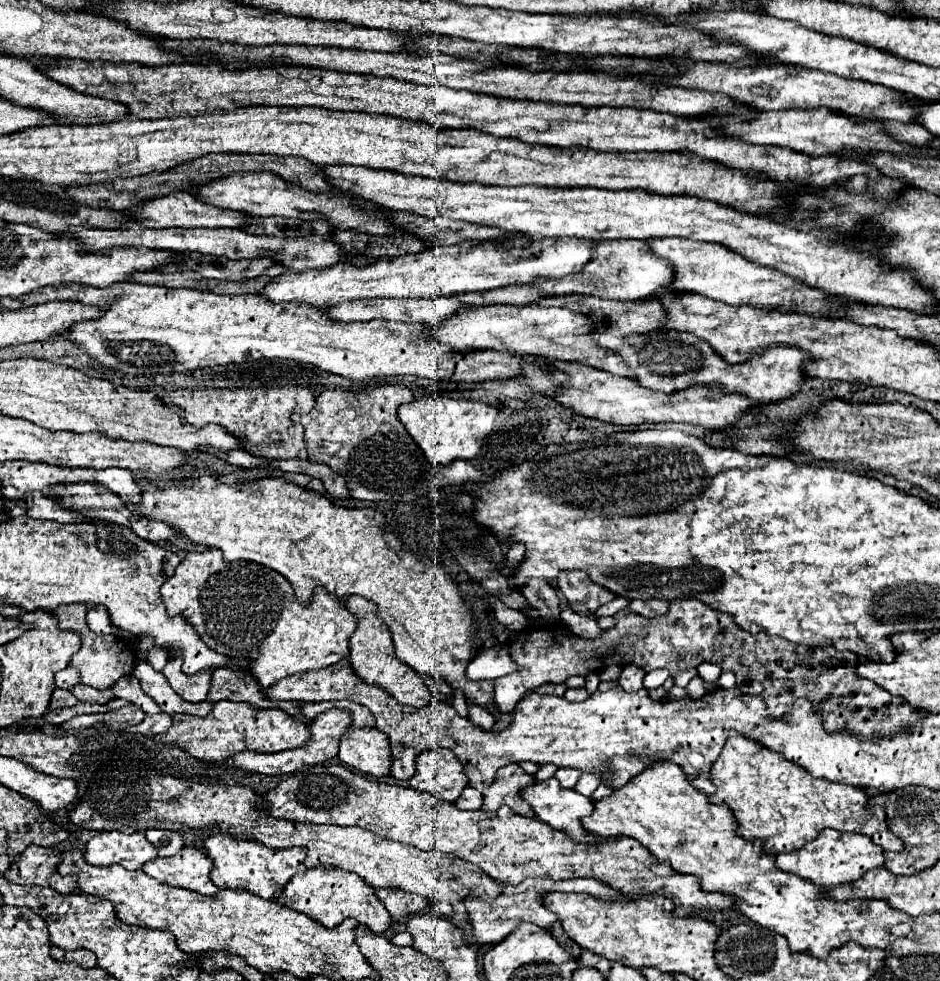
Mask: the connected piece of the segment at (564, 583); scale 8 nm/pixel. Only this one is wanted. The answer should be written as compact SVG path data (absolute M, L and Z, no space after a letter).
M561 571L557 585L567 597L573 611L581 615L593 615L603 603L615 599L615 595L605 591L605 587L591 581L585 571Z

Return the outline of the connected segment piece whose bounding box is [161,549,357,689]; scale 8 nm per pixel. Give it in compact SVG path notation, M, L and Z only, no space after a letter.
M213 549L201 553L187 553L185 561L181 561L173 577L167 579L167 583L161 587L167 613L185 615L185 619L193 623L195 631L213 651L237 659L255 659L255 663L251 663L251 675L259 681L263 689L287 675L323 669L349 655L349 637L357 627L357 619L341 605L341 601L331 597L323 585L315 587L309 605L301 605L297 603L289 581L277 571L247 563L213 565L213 561L219 561L219 555L215 555Z

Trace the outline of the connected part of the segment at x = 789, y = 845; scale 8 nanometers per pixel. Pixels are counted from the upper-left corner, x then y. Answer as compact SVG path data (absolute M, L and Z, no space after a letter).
M729 731L727 743L709 775L711 783L717 787L717 791L709 797L709 803L725 803L735 815L737 833L747 841L761 839L767 853L777 855L803 847L825 827L841 833L857 831L873 837L873 843L887 851L901 851L903 847L901 839L887 829L883 807L865 811L867 793L863 789L827 779L815 779L803 767L797 767L783 755L745 739L737 731Z

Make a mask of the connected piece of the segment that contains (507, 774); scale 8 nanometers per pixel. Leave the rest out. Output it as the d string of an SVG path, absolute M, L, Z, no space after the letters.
M505 765L497 771L495 781L483 791L483 811L497 811L501 805L509 805L519 815L535 815L533 809L521 799L519 791L533 783L535 777L527 775L519 765Z

